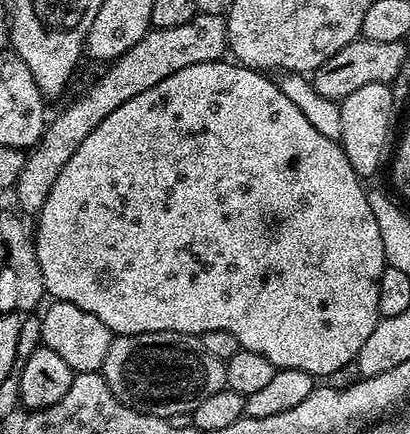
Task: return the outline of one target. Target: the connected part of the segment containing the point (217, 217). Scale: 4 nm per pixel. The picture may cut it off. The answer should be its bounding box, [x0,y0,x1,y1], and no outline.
[35,60,387,376]

